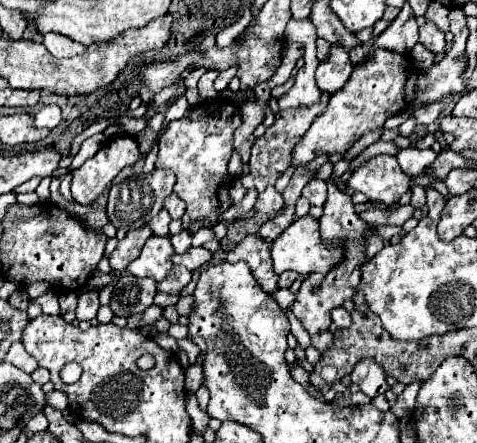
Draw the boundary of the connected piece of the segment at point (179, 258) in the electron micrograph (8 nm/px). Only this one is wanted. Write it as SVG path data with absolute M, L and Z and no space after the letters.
M191 247L187 253L183 253L183 255L173 255L171 257L171 261L173 261L173 265L181 265L181 267L187 267L189 271L193 271L193 269L197 269L197 267L201 267L201 265L205 265L209 259L211 259L213 255L205 249L205 247Z

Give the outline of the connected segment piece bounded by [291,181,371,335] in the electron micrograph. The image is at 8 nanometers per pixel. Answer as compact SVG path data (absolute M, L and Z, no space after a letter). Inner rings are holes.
M327 181L329 185L329 195L327 195L327 203L323 205L323 217L319 219L319 231L321 231L321 239L323 243L327 243L329 247L341 247L343 249L343 259L331 267L329 273L315 273L305 277L297 299L291 307L293 315L301 321L301 325L307 329L309 335L317 335L321 331L327 331L331 325L331 311L335 307L341 307L345 301L353 299L359 279L361 279L361 267L367 263L367 255L365 255L365 245L367 239L371 237L371 227L367 227L367 223L363 223L351 203L351 197L341 193L335 183Z

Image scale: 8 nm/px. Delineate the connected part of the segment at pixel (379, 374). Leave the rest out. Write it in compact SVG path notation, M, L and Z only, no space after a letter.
M363 359L355 365L355 369L351 373L351 383L355 383L359 387L359 391L371 399L381 395L387 389L385 373L379 365L375 365L373 359Z

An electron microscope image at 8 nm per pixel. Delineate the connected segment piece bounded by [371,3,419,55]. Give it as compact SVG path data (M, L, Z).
M405 3L401 7L401 13L397 15L397 19L379 37L373 39L371 51L375 47L383 47L383 49L393 49L403 55L409 55L409 51L417 43L417 37L419 37L419 33L417 33L415 15L411 11L411 5Z

